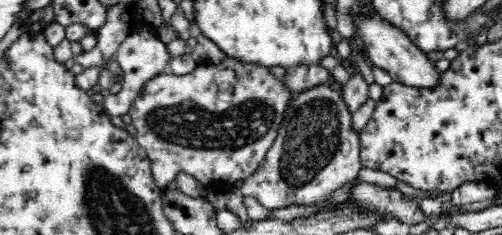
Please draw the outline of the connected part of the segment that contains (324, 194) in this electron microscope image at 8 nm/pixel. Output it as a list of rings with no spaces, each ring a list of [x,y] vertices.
[[[333,82],[294,94],[278,137],[262,165],[245,180],[243,196],[252,196],[271,211],[291,204],[303,206],[329,200],[335,190],[357,181],[362,162],[359,134],[351,129],[351,117],[341,90]]]

